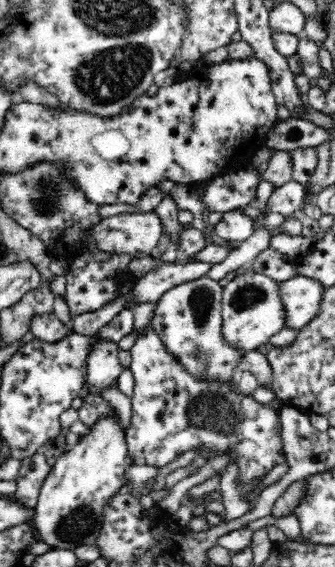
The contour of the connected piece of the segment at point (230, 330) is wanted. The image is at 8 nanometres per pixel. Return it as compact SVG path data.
M245 268L225 285L222 296L223 336L239 350L256 350L286 327L286 309L279 296L279 282L267 274Z

